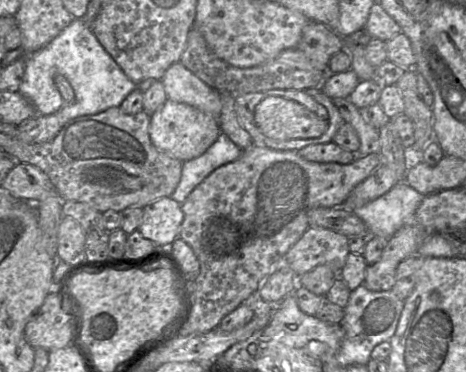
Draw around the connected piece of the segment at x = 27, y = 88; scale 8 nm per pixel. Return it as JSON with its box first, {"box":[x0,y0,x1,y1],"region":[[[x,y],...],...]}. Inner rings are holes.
{"box":[18,19,154,128],"region":[[[73,19],[51,42],[26,55],[25,72],[18,92],[33,104],[39,115],[58,112],[62,128],[74,118],[119,107],[133,90],[146,92],[154,81],[146,79],[139,84],[131,81],[100,44],[90,26],[83,19]],[[55,73],[62,74],[71,85],[74,103],[64,102],[53,81]]]}

